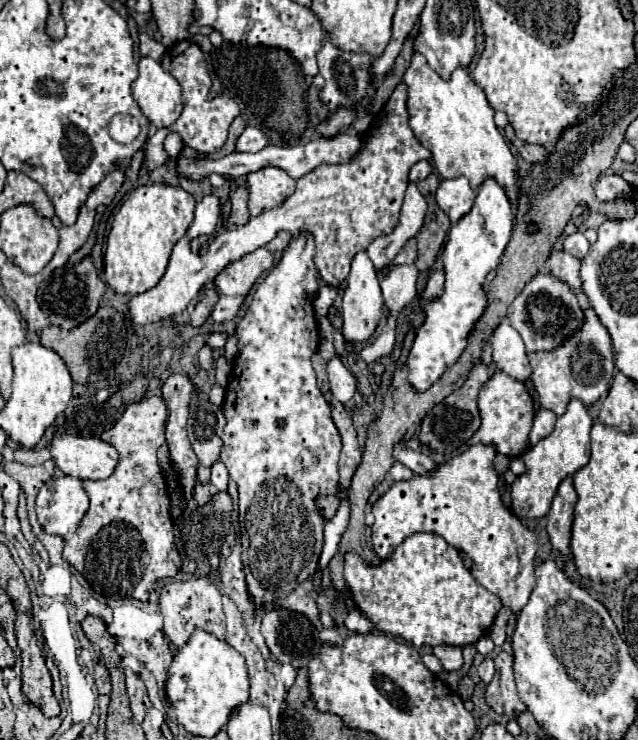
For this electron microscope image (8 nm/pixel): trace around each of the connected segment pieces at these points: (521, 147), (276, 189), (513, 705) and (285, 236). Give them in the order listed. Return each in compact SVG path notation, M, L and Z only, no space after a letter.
M506 126L504 132L506 132L506 138L516 146L516 150L522 154L524 160L528 160L528 162L544 162L544 160L548 158L548 152L546 152L542 146L538 146L538 144L526 144L526 142L518 140L518 138L514 136L512 126Z
M268 166L248 176L248 188L250 188L248 200L250 214L258 216L266 210L278 208L294 192L296 180L284 174L284 170Z
M498 652L494 656L496 674L494 674L492 682L488 684L488 690L485 693L488 706L494 712L506 714L506 716L518 716L518 714L526 712L526 706L518 698L518 692L516 692L512 660L514 660L512 654L506 654L506 652Z
M278 232L278 236L276 236L272 242L266 244L266 250L270 250L270 252L280 252L280 250L284 250L284 248L290 244L290 240L292 240L292 236L290 236L288 232Z

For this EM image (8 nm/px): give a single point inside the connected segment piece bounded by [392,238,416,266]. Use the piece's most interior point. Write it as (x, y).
(407, 255)

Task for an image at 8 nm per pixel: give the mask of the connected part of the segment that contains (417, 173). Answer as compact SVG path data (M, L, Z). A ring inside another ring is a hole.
M420 160L418 164L412 166L410 170L410 182L418 182L418 180L424 180L428 174L432 172L432 166L428 160Z

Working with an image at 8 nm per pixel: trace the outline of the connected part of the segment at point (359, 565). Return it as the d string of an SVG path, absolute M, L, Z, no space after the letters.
M412 534L408 536L396 552L384 560L380 566L366 564L358 554L346 554L346 566L344 576L348 582L348 588L362 610L364 616L368 616L378 630L388 632L392 636L400 636L408 642L412 642L416 648L428 644L452 644L452 646L466 646L474 644L478 638L486 636L490 632L490 626L494 622L496 612L502 608L500 598L490 594L486 588L482 588L468 568L462 564L462 558L456 548L452 548L444 538L436 534Z

